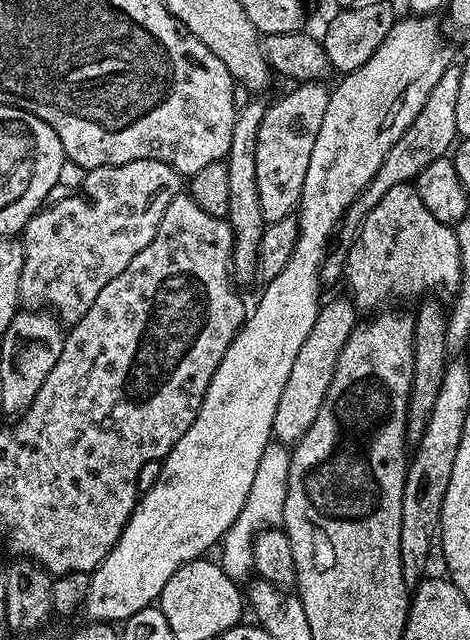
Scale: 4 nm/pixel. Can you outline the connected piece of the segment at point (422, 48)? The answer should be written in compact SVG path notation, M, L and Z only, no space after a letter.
M432 16L407 17L401 17L394 24L394 28L390 28L390 32L378 48L378 52L374 52L374 56L370 56L370 60L366 60L366 64L362 64L362 68L343 75L339 79L341 82L336 87L334 85L331 87L326 106L326 116L322 116L322 128L318 128L318 140L314 140L314 149L310 151L310 165L306 168L306 184L302 184L302 196L298 207L300 231L298 232L298 240L294 244L294 252L290 252L290 260L286 260L286 268L282 268L282 272L278 272L278 276L274 276L274 280L270 280L263 287L264 295L257 300L256 307L253 310L251 307L250 313L245 317L244 325L234 336L230 348L226 348L226 356L218 364L218 368L210 380L210 388L198 408L198 416L194 420L194 424L190 424L190 428L186 428L186 436L182 436L182 440L178 440L178 444L174 444L174 448L161 461L161 475L158 476L154 486L149 491L139 495L126 528L122 528L122 536L118 536L116 547L100 561L95 570L91 571L90 588L86 592L86 600L82 607L82 614L85 614L85 619L109 624L123 624L130 616L134 616L134 612L142 612L142 608L153 605L159 599L162 588L166 588L166 580L170 580L170 576L174 576L174 572L178 572L178 568L182 568L182 564L193 562L196 558L205 557L209 553L208 549L215 542L217 545L223 539L224 533L234 524L234 520L238 520L238 516L250 496L250 484L254 484L254 475L258 472L258 460L262 460L262 452L268 447L269 442L273 441L274 412L278 408L278 400L282 397L282 388L286 388L286 376L290 376L290 368L294 365L294 360L298 357L298 352L302 348L303 342L306 341L306 336L310 336L310 328L314 328L314 320L322 305L320 266L324 263L324 258L328 254L330 243L339 231L340 224L344 220L344 213L352 207L357 196L367 188L370 180L374 180L378 168L382 168L382 160L386 156L386 152L390 152L390 148L394 148L394 144L402 136L402 132L406 132L406 128L410 128L410 124L414 124L414 116L418 116L418 112L422 112L422 104L426 104L426 96L430 92L430 88L434 88L434 84L438 84L438 80L442 80L445 70L450 65L448 54L444 51L443 44L440 43L440 34L436 31L435 21L437 19Z

